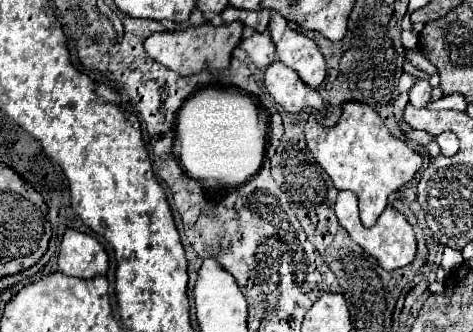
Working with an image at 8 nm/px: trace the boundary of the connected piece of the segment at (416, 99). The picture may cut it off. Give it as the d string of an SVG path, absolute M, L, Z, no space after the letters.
M418 79L418 83L410 89L410 103L418 109L426 107L432 101L432 85L426 79Z

